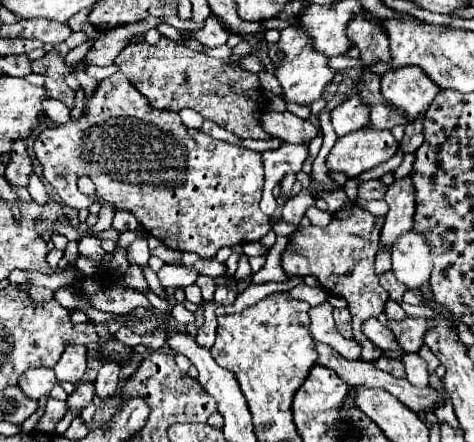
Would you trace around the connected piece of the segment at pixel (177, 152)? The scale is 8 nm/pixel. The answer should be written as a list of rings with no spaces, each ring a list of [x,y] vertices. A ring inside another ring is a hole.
[[[121,72],[101,80],[89,96],[85,112],[77,120],[47,126],[39,132],[33,146],[47,182],[59,192],[61,202],[71,208],[89,208],[95,202],[105,202],[115,210],[129,210],[139,224],[165,246],[181,252],[195,252],[201,258],[213,258],[223,246],[257,242],[271,230],[271,218],[259,208],[263,192],[263,162],[261,154],[215,140],[201,130],[187,128],[177,112],[151,108],[147,98],[139,94]],[[89,176],[95,184],[95,196],[85,196],[77,190],[77,180]]]

